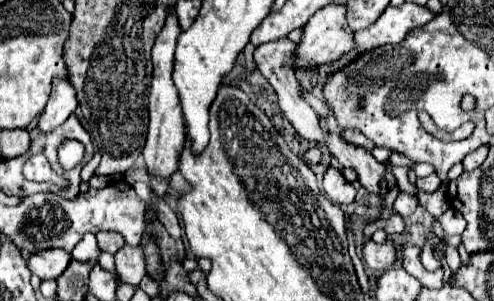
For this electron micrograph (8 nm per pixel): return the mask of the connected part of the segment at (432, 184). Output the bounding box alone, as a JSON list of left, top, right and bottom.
[416,174,440,192]

